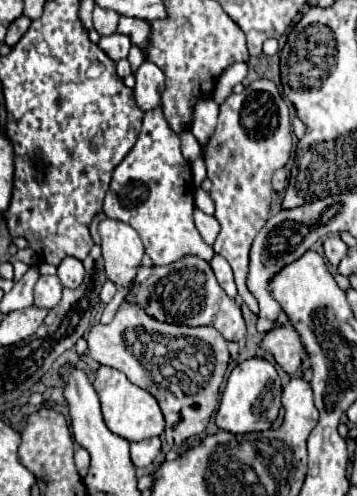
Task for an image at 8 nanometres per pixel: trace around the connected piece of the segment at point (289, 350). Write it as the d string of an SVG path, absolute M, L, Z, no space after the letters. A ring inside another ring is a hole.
M289 323L285 327L275 327L271 333L267 333L263 339L263 349L269 351L281 365L281 369L291 375L299 371L301 359L305 357L305 349L301 347L301 341L297 339L297 333Z

